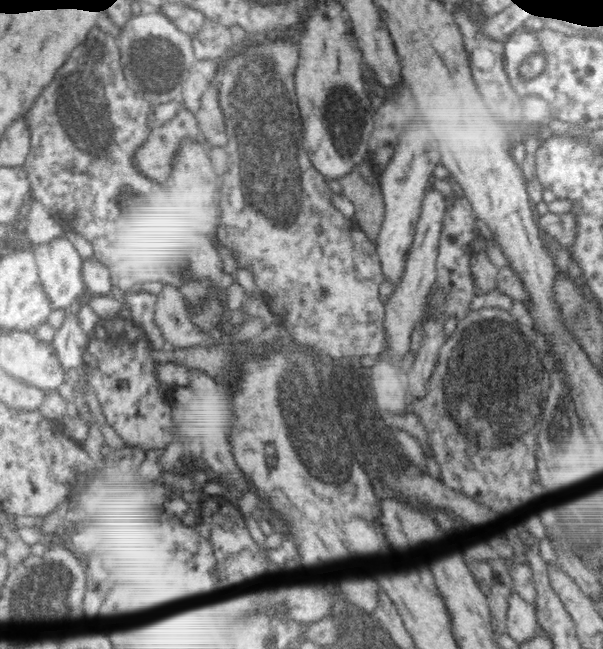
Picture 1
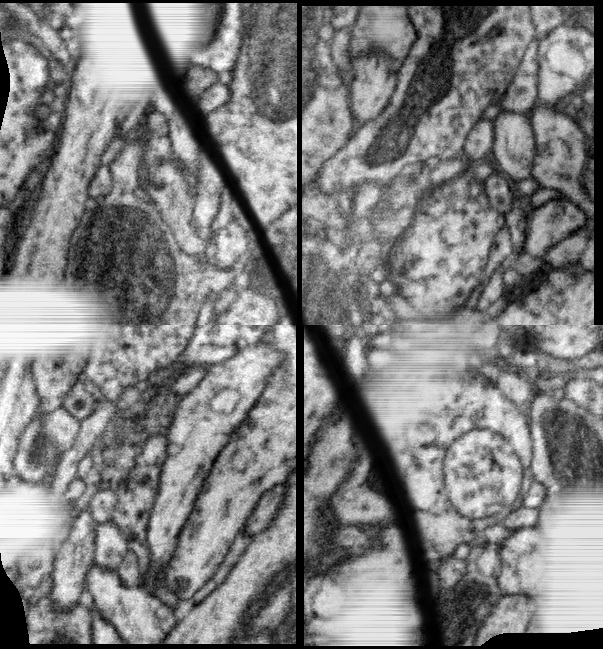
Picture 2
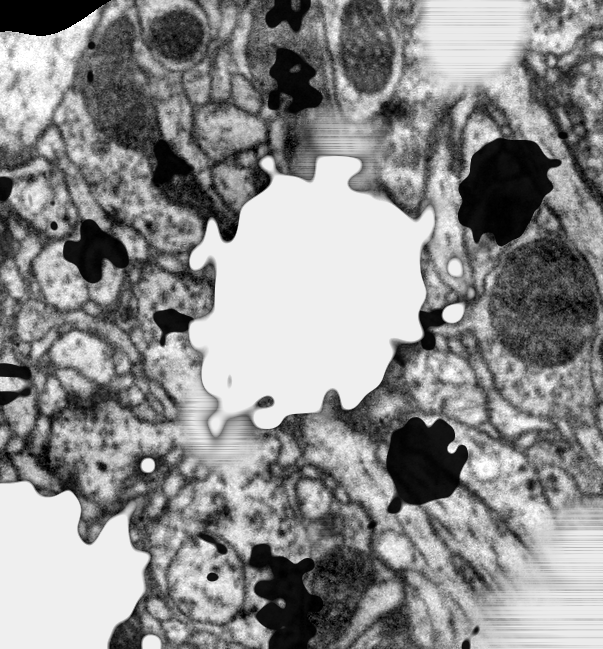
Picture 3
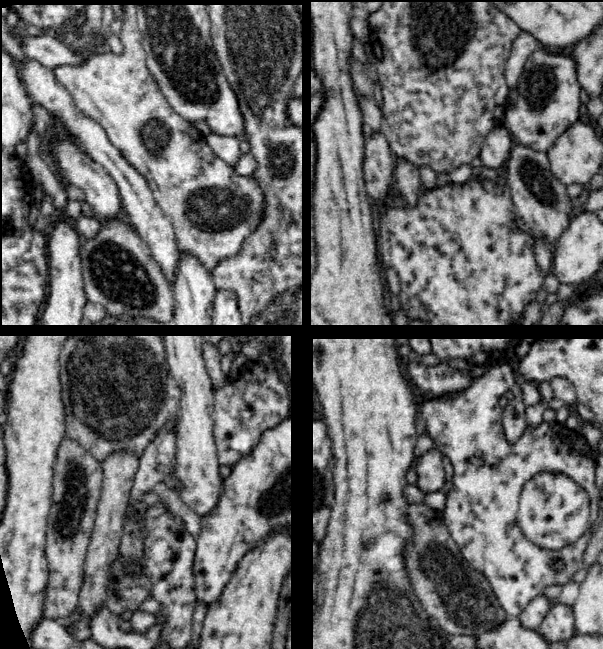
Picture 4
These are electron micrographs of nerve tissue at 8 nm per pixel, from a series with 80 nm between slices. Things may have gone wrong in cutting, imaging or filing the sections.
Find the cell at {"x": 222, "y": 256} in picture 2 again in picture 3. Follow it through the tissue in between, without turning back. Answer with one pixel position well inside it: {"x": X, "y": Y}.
{"x": 433, "y": 294}

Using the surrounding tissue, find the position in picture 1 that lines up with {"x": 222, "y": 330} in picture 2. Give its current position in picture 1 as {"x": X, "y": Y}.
{"x": 406, "y": 473}

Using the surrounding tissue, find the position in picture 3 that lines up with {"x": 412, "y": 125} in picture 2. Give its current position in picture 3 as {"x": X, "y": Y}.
{"x": 201, "y": 219}

